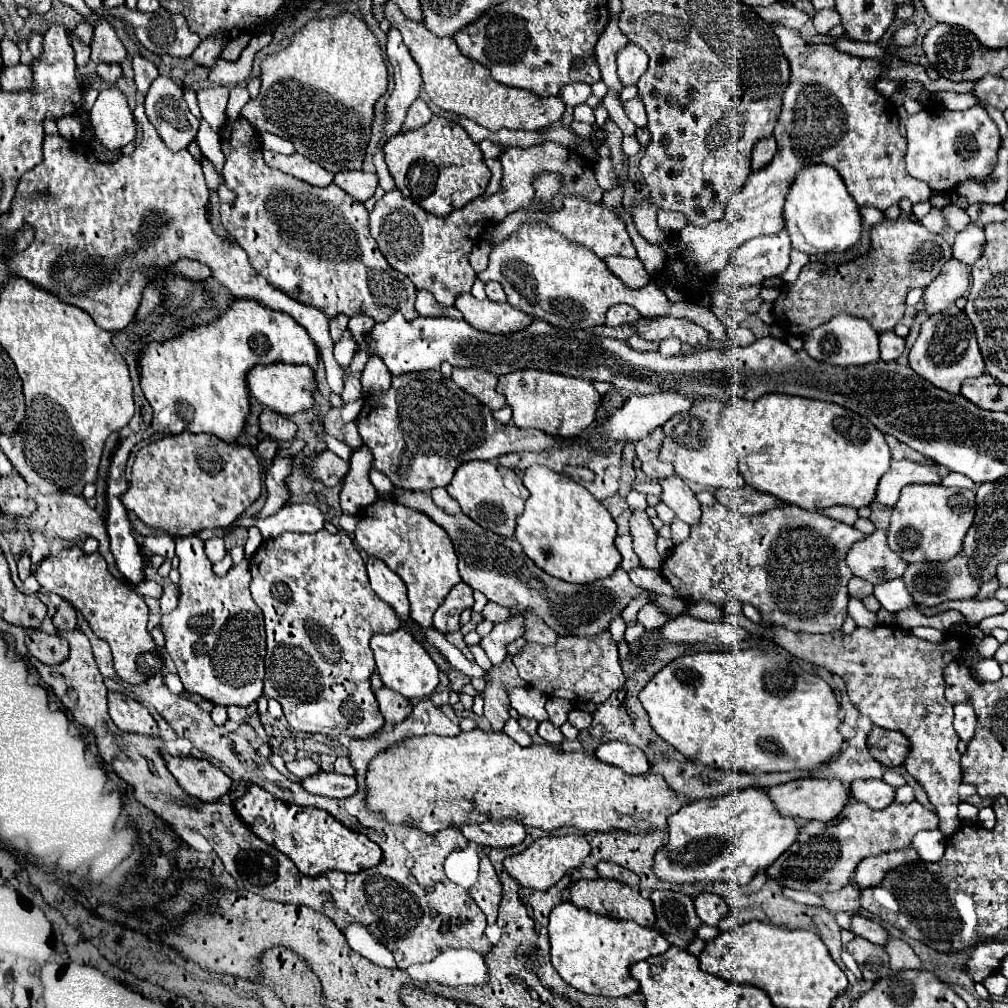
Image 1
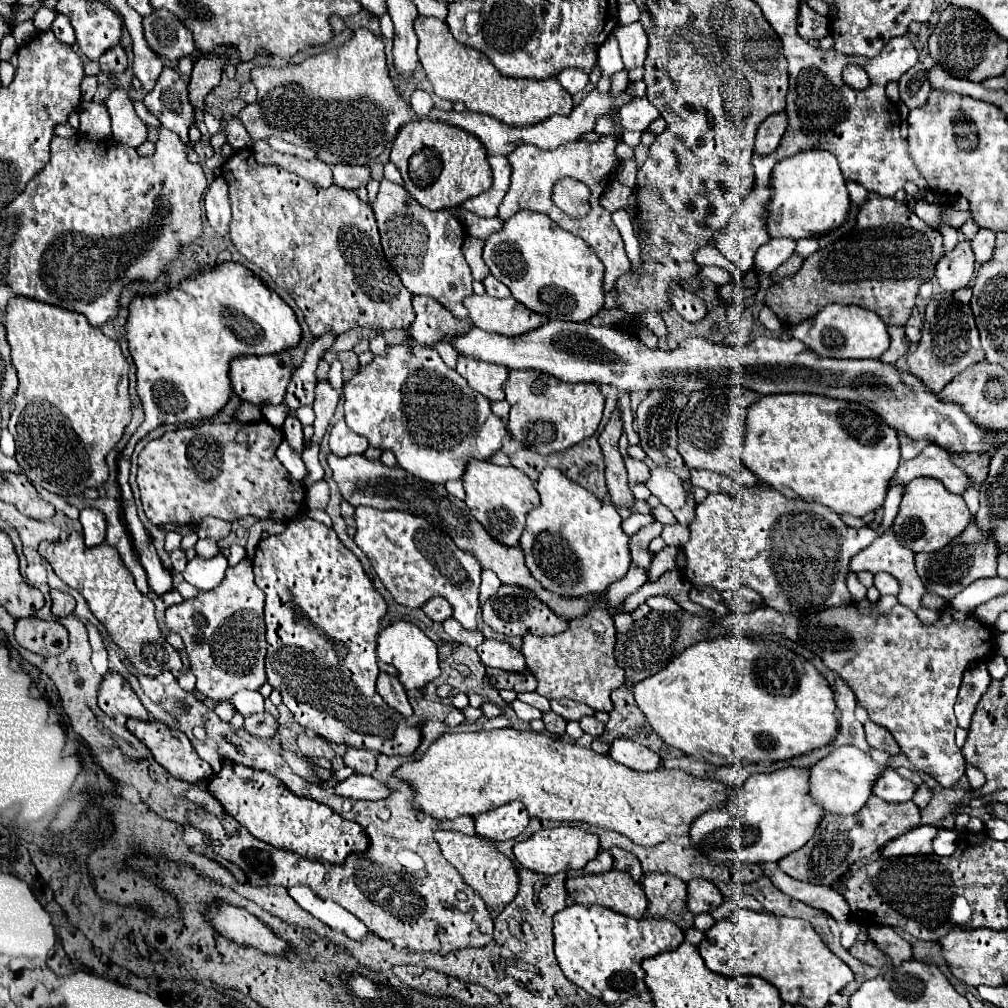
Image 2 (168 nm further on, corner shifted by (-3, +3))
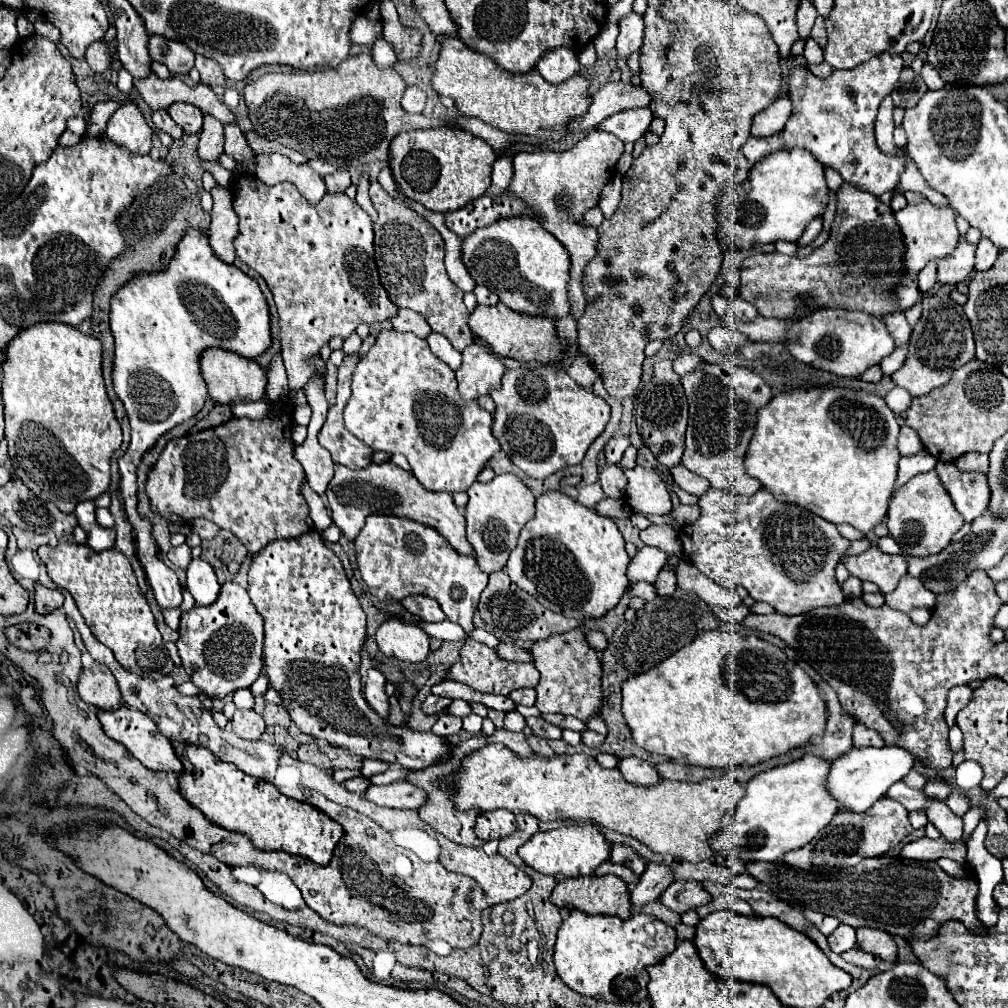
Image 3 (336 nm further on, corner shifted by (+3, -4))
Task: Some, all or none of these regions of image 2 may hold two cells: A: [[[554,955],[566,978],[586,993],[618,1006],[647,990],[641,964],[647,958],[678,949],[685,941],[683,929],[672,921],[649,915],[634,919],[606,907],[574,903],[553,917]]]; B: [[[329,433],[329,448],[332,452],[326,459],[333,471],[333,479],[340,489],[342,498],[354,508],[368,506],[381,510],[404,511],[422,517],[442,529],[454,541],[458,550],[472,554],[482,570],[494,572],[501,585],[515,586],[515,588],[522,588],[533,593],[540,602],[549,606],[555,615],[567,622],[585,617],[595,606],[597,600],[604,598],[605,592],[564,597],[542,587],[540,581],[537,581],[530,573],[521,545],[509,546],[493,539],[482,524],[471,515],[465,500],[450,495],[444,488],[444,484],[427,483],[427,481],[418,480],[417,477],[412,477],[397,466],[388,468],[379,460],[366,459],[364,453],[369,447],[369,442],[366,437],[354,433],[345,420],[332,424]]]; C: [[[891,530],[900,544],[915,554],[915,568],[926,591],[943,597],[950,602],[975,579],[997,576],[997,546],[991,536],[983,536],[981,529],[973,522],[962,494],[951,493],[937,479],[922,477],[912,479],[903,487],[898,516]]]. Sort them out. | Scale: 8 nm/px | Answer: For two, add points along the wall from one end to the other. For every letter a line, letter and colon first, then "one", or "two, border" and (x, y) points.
A: one
B: two, border (332, 452), (338, 456), (352, 453), (363, 454)
C: two, border (972, 522), (960, 535), (940, 550), (914, 553)

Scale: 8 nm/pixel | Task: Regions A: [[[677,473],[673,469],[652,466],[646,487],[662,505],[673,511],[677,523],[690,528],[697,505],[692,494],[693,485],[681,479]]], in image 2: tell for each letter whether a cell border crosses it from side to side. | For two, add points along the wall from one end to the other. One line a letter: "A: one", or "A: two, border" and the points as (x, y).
A: two, border (683, 480), (682, 483), (688, 498), (684, 506), (673, 511)

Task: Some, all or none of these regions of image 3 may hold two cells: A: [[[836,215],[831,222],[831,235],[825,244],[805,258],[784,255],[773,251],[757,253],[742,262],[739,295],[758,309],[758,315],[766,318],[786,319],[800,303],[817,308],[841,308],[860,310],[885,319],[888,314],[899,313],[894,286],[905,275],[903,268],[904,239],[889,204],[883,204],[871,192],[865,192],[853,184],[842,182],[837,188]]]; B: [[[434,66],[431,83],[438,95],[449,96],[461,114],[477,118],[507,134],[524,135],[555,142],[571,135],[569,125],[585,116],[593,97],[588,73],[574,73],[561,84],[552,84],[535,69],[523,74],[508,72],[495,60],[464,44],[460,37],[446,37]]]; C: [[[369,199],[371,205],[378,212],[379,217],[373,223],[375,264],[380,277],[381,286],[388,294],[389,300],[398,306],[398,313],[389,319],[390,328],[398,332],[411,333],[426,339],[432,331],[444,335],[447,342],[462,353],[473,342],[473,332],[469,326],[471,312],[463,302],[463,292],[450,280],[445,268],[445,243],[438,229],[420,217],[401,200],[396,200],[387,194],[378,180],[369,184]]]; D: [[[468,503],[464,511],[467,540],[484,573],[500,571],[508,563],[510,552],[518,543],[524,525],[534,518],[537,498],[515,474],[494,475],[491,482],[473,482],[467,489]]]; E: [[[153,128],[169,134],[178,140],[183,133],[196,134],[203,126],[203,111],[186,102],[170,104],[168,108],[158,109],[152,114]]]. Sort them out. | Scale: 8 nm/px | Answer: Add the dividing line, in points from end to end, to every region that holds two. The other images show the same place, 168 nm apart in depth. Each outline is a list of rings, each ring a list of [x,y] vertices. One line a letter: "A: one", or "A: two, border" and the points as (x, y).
A: one
B: one
C: two, border (398, 308), (408, 307), (417, 311), (433, 330)
D: one
E: two, border (165, 109), (164, 111), (183, 132)

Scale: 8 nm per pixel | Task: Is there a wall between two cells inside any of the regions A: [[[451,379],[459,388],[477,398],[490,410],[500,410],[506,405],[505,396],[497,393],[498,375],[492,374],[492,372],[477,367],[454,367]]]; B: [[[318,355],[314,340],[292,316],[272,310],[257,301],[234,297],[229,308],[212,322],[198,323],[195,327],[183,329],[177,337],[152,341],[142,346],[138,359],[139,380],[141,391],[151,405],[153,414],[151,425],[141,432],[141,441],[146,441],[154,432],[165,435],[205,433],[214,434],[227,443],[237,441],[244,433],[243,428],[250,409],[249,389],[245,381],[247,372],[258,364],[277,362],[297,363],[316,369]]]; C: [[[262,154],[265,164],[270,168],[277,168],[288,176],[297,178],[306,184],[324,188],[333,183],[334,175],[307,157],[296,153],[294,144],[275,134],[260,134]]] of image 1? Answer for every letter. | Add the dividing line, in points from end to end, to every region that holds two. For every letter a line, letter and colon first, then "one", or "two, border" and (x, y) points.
A: one
B: one
C: two, border (263, 150), (270, 149), (285, 155), (295, 153)

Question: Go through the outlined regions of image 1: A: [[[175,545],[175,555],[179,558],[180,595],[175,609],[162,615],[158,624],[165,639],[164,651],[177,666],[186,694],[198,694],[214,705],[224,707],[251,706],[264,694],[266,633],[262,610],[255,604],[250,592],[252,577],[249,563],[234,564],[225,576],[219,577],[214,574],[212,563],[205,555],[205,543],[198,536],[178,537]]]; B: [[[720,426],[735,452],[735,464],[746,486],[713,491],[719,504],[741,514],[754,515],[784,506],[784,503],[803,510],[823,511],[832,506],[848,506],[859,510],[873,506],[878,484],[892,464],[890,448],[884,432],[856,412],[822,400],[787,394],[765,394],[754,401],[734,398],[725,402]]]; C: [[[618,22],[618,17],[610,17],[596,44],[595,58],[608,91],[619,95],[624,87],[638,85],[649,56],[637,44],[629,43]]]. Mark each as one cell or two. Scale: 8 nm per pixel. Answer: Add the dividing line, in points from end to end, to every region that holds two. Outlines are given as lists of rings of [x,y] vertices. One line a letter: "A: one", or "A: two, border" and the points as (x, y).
A: one
B: two, border (746, 485), (751, 485), (761, 491), (775, 495), (784, 502)
C: two, border (628, 43), (616, 54), (615, 58), (617, 77), (624, 86)

